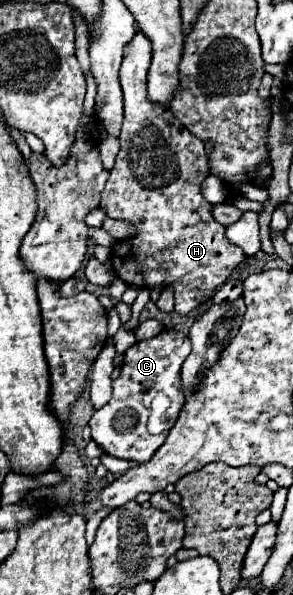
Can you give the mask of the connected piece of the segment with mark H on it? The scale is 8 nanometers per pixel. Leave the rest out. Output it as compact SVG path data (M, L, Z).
M138 30L134 38L124 46L124 60L120 68L120 84L124 92L124 124L120 132L120 152L116 156L116 166L110 170L110 178L104 186L100 206L106 208L110 218L128 220L138 230L134 238L130 238L128 242L118 242L112 248L110 260L118 278L138 288L172 286L176 298L174 310L178 314L188 314L200 302L206 302L214 296L216 288L222 286L232 274L232 270L246 260L246 254L242 252L242 248L228 242L224 226L218 224L210 214L212 204L206 202L200 194L200 184L210 174L204 142L192 136L192 132L188 132L188 128L184 128L168 108L152 104L146 96L146 74L150 58L152 42Z

